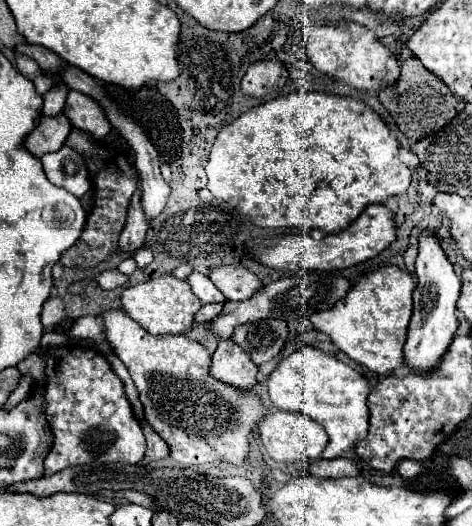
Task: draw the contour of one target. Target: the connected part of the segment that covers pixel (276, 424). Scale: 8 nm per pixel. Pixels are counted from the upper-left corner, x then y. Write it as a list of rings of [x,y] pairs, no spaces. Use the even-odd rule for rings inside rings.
[[[276,412],[276,414],[266,416],[260,424],[260,438],[262,438],[270,458],[280,460],[280,462],[298,462],[302,456],[318,458],[328,444],[326,430],[316,420],[312,420],[300,412]]]

